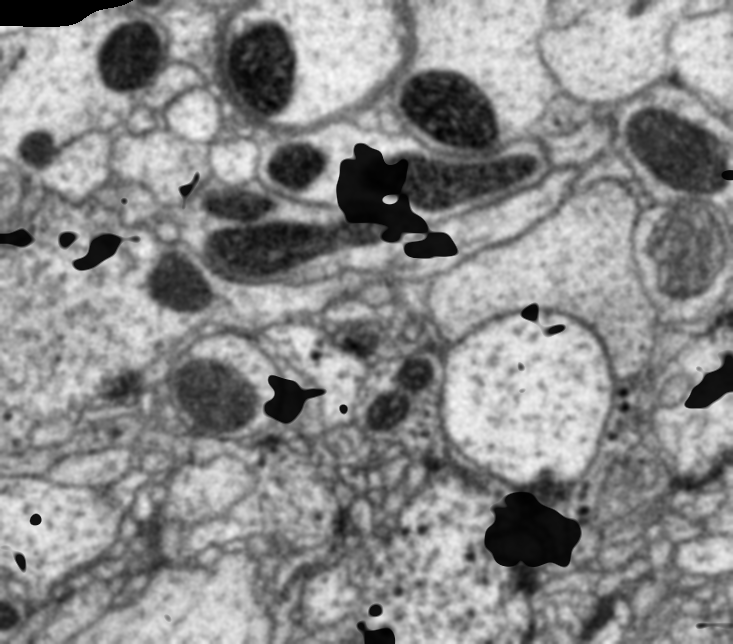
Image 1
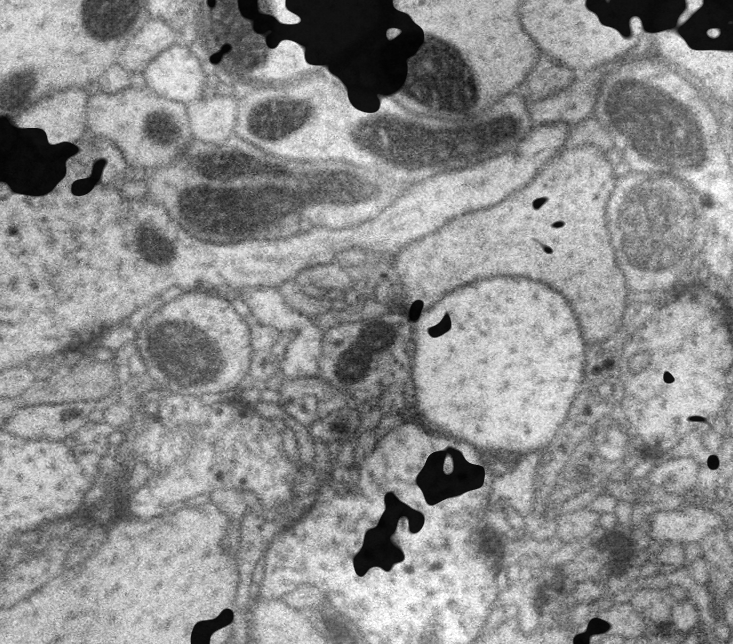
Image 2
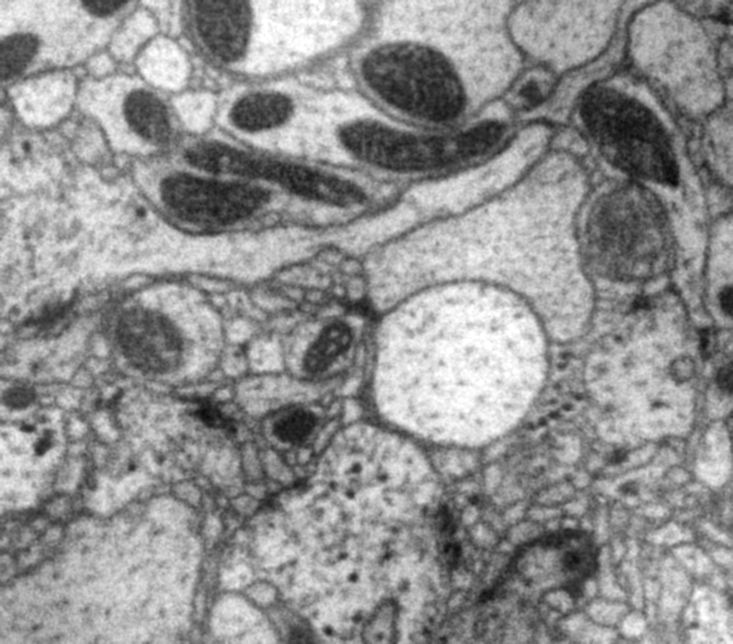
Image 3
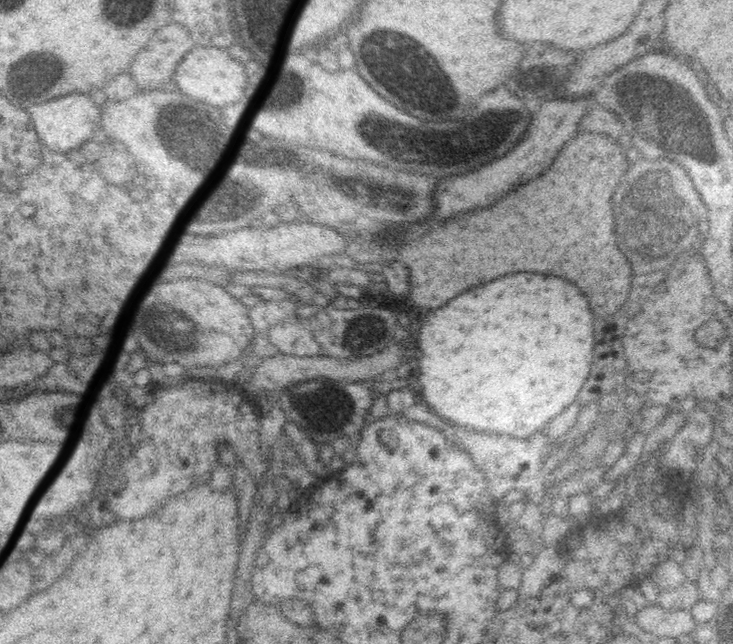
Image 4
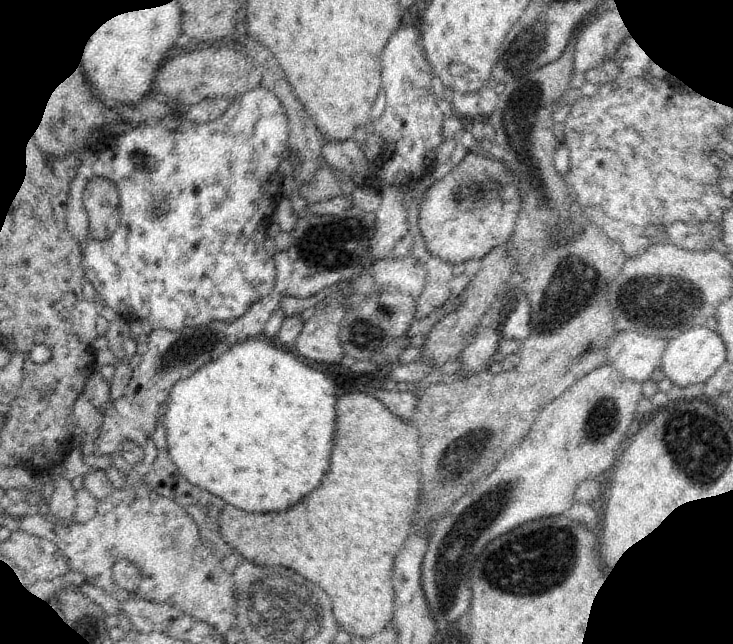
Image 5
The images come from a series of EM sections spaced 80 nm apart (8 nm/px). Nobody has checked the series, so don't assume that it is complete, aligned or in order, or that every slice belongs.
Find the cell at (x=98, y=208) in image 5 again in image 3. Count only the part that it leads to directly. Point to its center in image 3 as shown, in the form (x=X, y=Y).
(x=380, y=633)

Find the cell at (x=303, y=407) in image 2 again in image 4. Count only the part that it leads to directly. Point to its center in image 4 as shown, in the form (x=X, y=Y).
(x=279, y=372)

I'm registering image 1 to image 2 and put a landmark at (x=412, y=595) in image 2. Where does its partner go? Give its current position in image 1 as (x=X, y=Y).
(x=455, y=630)

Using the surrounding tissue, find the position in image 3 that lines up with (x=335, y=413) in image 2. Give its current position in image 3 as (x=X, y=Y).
(x=293, y=415)

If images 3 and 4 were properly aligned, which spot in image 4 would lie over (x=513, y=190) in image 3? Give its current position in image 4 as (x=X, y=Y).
(x=536, y=182)

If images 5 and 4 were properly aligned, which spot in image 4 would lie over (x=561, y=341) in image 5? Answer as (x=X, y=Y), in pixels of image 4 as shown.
(x=249, y=175)

